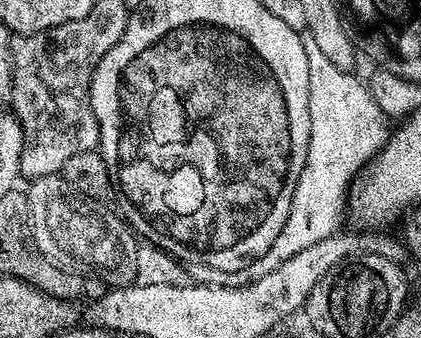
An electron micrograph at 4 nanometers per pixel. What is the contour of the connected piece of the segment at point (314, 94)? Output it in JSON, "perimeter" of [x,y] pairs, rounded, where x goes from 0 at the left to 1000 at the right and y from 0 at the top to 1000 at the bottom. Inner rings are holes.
{"perimeter":[[[720,92],[715,112],[722,124],[722,160],[732,160],[736,405],[732,408],[732,467],[722,503],[713,503],[713,527],[703,562],[694,574],[679,654],[665,686],[656,692],[656,710],[646,716],[646,728],[637,740],[627,740],[627,751],[618,751],[618,763],[608,763],[589,787],[558,805],[525,805],[482,781],[454,781],[447,793],[454,831],[473,840],[511,840],[513,846],[596,840],[608,834],[608,822],[627,822],[627,811],[656,799],[656,787],[665,787],[665,775],[684,775],[684,763],[694,763],[694,751],[713,751],[713,740],[732,740],[732,728],[751,728],[751,716],[796,695],[815,672],[812,624],[822,615],[822,553],[838,538],[841,518],[850,506],[857,512],[926,411],[929,382],[917,379],[922,370],[919,343],[905,331],[903,314],[886,296],[886,278],[876,257],[862,240],[857,249],[846,228],[836,225],[841,219],[834,210],[791,189],[760,151],[760,133],[751,124],[751,112],[741,112],[736,92]]]}

